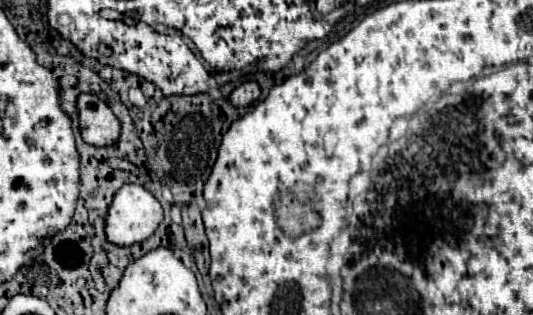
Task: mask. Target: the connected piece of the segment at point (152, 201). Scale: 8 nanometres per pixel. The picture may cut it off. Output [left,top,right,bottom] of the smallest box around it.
[106,184,164,246]

